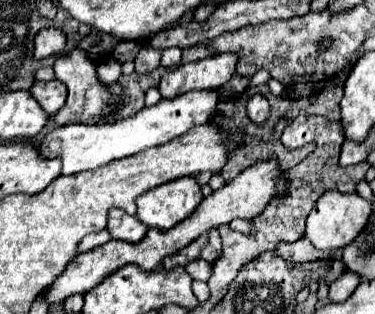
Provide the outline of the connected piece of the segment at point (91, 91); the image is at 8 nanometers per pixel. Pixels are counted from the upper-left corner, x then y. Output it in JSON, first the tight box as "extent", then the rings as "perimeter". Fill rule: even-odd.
{"extent":[53,49,119,125],"perimeter":[[[73,49],[71,53],[60,54],[53,65],[55,77],[63,81],[69,89],[67,103],[65,107],[53,117],[57,125],[67,125],[67,123],[87,123],[87,125],[97,125],[97,123],[107,123],[109,117],[119,109],[119,95],[113,95],[109,87],[105,87],[97,73],[95,73],[95,63],[83,49]]]}

